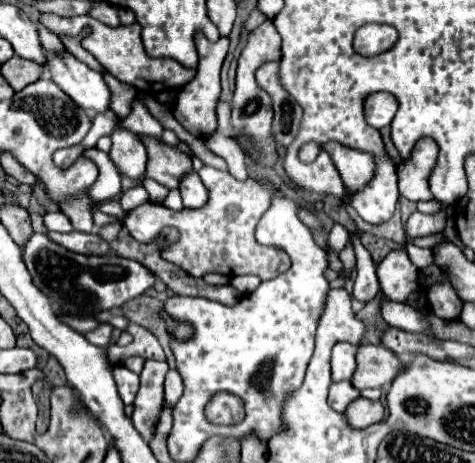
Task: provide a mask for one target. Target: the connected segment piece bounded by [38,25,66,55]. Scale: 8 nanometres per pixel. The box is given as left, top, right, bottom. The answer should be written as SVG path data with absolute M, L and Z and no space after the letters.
M38 27L38 33L40 33L40 41L42 41L42 45L44 45L44 49L48 51L48 53L54 53L54 55L62 55L64 51L66 51L66 47L62 45L62 41L54 35L54 33L50 33L46 27Z

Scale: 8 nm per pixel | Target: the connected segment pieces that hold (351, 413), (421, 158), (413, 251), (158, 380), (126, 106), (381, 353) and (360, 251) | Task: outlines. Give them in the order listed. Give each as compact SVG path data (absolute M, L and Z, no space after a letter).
M358 397L356 401L352 401L352 405L348 405L344 415L348 419L348 425L352 425L354 429L364 429L364 427L384 419L384 407L380 401L370 401L370 399Z
M422 137L410 157L402 159L398 165L398 189L400 195L410 201L426 201L434 199L430 191L430 175L436 167L438 145L430 137Z
M412 243L406 245L406 253L410 257L410 261L418 267L418 269L424 269L428 265L432 265L432 253L428 249L420 249L420 247L414 247Z
M148 359L144 363L144 369L140 373L140 391L134 401L132 425L136 427L136 431L140 431L140 435L146 443L152 441L154 425L164 407L164 377L166 377L166 373L168 373L168 363L152 361L152 359Z
M104 73L104 81L106 85L110 87L112 91L112 103L110 103L110 109L120 117L124 119L126 115L130 115L130 109L132 109L132 101L136 97L136 89L114 79L110 73Z
M360 345L356 355L356 373L352 375L352 387L362 391L368 387L384 387L390 383L404 365L394 353L382 345Z
M354 231L352 233L352 245L356 251L356 281L354 281L354 297L362 303L368 303L376 297L378 293L378 279L376 279L376 269L372 263L370 253L364 249L364 245L360 243L360 233Z

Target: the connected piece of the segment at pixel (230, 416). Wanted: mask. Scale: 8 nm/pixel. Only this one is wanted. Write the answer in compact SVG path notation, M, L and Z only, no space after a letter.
M216 393L208 401L204 415L216 425L236 425L244 419L244 403L232 393Z

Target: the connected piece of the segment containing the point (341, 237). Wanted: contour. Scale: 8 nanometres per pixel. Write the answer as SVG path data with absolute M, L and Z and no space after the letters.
M334 223L332 231L330 231L330 235L328 235L328 241L330 241L332 249L334 249L334 251L340 251L340 249L344 249L344 245L348 243L348 239L350 239L350 231L348 231L344 225L340 225L340 223Z

